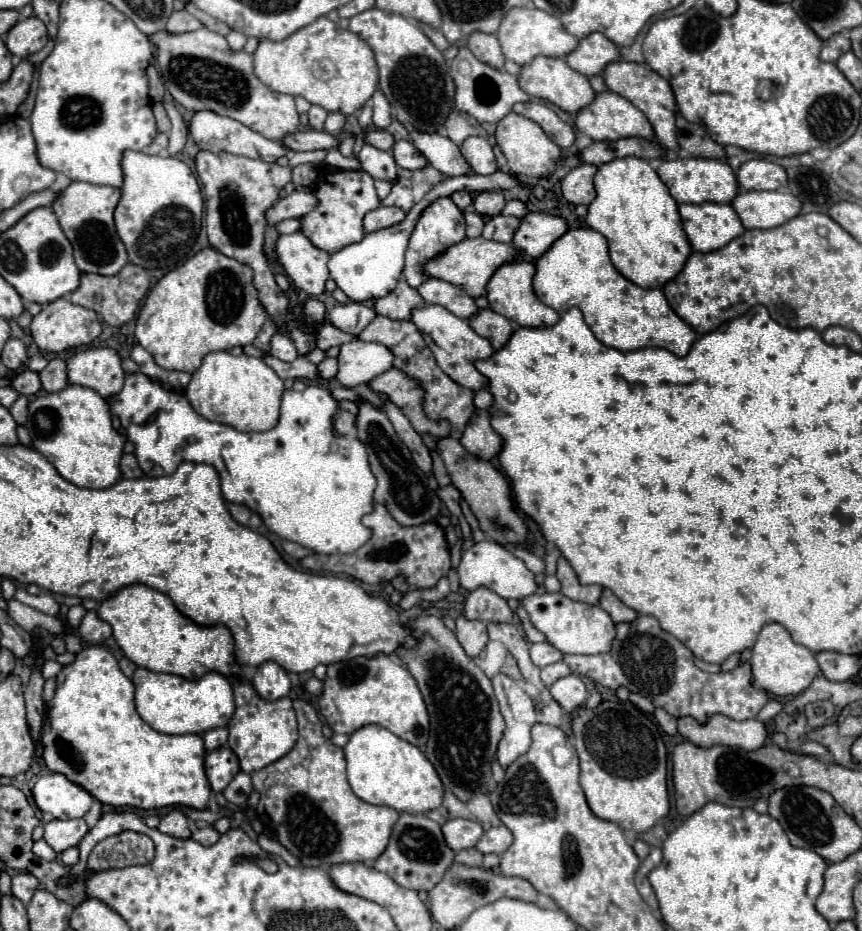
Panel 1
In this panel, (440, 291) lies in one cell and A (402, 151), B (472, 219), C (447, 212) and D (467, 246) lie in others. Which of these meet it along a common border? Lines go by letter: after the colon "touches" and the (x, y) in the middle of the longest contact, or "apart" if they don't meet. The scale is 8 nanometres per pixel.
A: apart
B: apart
C: touches (422, 283)
D: touches (453, 285)

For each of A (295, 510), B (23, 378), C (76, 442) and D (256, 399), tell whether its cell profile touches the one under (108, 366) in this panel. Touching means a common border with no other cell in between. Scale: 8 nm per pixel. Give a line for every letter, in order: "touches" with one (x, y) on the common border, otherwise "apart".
A: touches (120, 390)
B: apart
C: touches (90, 389)
D: apart

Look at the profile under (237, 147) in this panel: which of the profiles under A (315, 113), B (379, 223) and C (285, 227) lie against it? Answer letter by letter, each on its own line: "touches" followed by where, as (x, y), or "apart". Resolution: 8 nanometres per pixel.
A: apart
B: apart
C: apart

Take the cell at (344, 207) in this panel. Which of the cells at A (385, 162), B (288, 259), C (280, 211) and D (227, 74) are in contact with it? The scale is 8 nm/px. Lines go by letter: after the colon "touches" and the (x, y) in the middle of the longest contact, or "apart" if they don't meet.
A: touches (367, 173)
B: touches (314, 244)
C: touches (315, 207)
D: apart

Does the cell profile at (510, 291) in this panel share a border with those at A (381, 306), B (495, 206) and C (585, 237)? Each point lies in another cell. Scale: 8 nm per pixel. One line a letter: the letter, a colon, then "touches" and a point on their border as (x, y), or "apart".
A: apart
B: apart
C: touches (536, 294)

